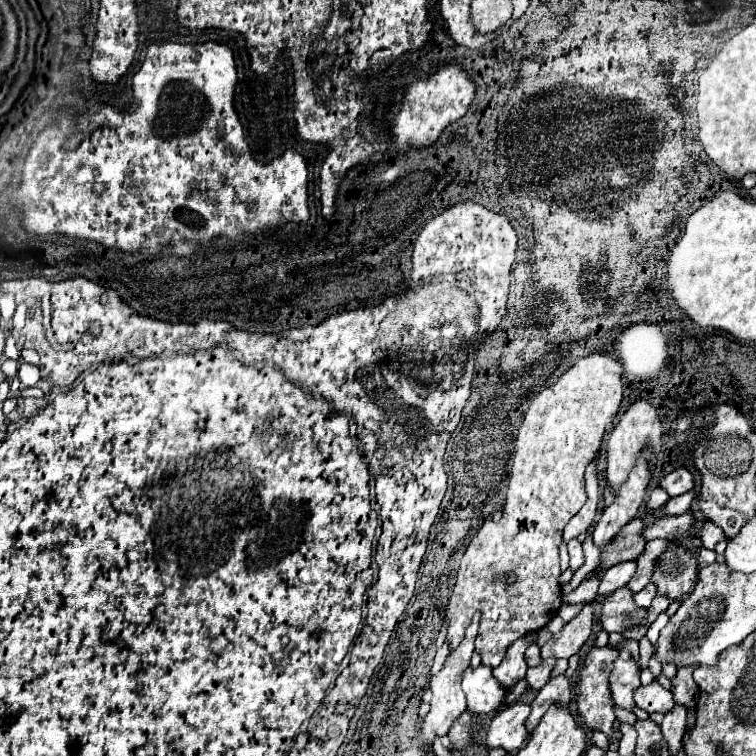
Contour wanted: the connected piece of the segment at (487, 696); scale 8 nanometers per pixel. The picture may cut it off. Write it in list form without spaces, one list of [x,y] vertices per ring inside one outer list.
[[[480,665],[478,669],[466,669],[462,677],[462,691],[468,699],[468,711],[474,715],[488,715],[498,711],[504,705],[506,695],[510,693],[506,687],[502,687],[490,667]]]

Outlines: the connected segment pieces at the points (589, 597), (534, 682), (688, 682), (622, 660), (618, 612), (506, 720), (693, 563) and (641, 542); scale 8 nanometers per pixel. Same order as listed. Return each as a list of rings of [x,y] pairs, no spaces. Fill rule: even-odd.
[[[591,573],[572,593],[565,595],[563,600],[573,605],[593,601],[598,594],[601,577],[602,573]]]
[[[548,657],[548,659],[544,659],[538,667],[528,669],[528,673],[526,673],[528,685],[530,685],[532,689],[540,689],[540,687],[544,687],[544,685],[550,681],[550,675],[552,675],[554,665],[556,665],[556,657]]]
[[[682,667],[678,669],[670,691],[674,693],[674,701],[682,703],[686,707],[694,707],[696,705],[696,697],[698,697],[698,685],[692,679],[692,667]]]
[[[622,649],[620,657],[614,661],[614,669],[610,673],[610,685],[614,703],[622,709],[632,711],[636,707],[634,691],[640,687],[640,673],[638,665],[630,659],[630,653],[626,649]]]
[[[622,587],[610,593],[602,605],[602,627],[612,633],[624,633],[644,625],[648,609],[642,609],[634,603],[634,593],[628,587]]]
[[[516,701],[496,713],[488,727],[488,747],[504,747],[508,753],[516,753],[528,739],[526,719],[530,705]]]
[[[674,545],[666,549],[666,555],[658,561],[658,567],[652,575],[652,583],[656,583],[658,593],[666,593],[668,599],[682,599],[694,589],[698,579],[696,575],[698,561],[692,553],[688,553],[682,545]]]
[[[636,517],[630,525],[626,525],[620,531],[618,539],[614,539],[614,543],[610,543],[610,547],[606,547],[606,551],[602,551],[598,571],[606,571],[608,567],[612,567],[616,563],[640,557],[644,551],[644,545],[646,545],[646,539],[642,535],[644,527],[646,525],[644,525],[642,517]]]

